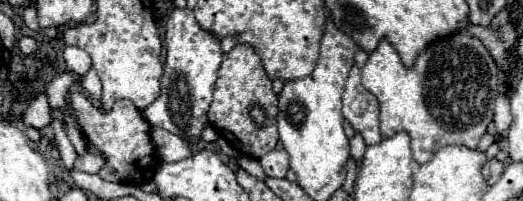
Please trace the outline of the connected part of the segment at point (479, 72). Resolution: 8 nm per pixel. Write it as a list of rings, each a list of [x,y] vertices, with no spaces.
[[[464,32],[432,42],[416,58],[414,68],[406,68],[390,42],[382,40],[362,68],[362,86],[380,102],[382,136],[406,132],[412,140],[412,158],[426,164],[442,146],[478,146],[494,116],[496,66],[484,44]]]

